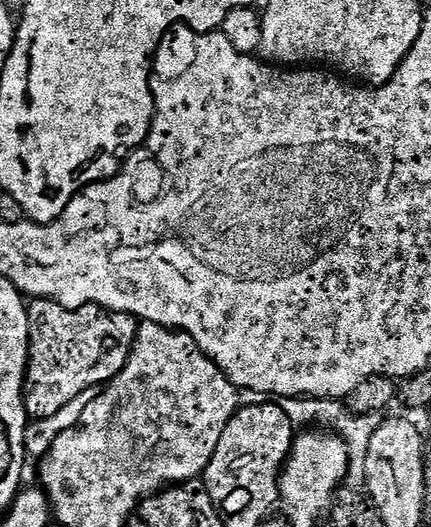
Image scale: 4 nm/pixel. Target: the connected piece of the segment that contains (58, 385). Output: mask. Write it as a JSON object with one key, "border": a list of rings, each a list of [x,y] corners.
{"border":[[[33,300],[27,306],[29,315],[29,355],[28,370],[26,376],[26,391],[28,387],[28,399],[26,399],[27,409],[40,409],[44,401],[48,401],[48,393],[52,397],[68,397],[68,393],[76,393],[84,381],[92,381],[95,386],[99,386],[103,377],[101,370],[113,368],[113,361],[104,357],[108,353],[108,345],[116,341],[116,337],[121,334],[127,335],[129,339],[135,338],[138,332],[138,325],[127,313],[113,313],[107,309],[102,309],[98,305],[86,305],[82,309],[67,309],[53,301]]]}

